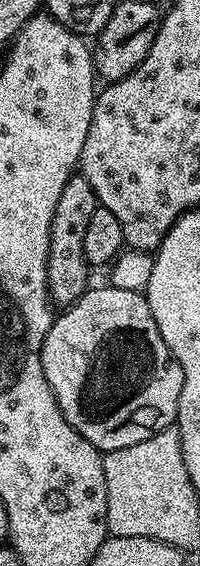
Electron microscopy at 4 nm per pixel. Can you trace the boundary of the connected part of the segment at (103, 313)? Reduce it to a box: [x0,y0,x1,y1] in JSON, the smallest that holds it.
[41,286,183,454]

